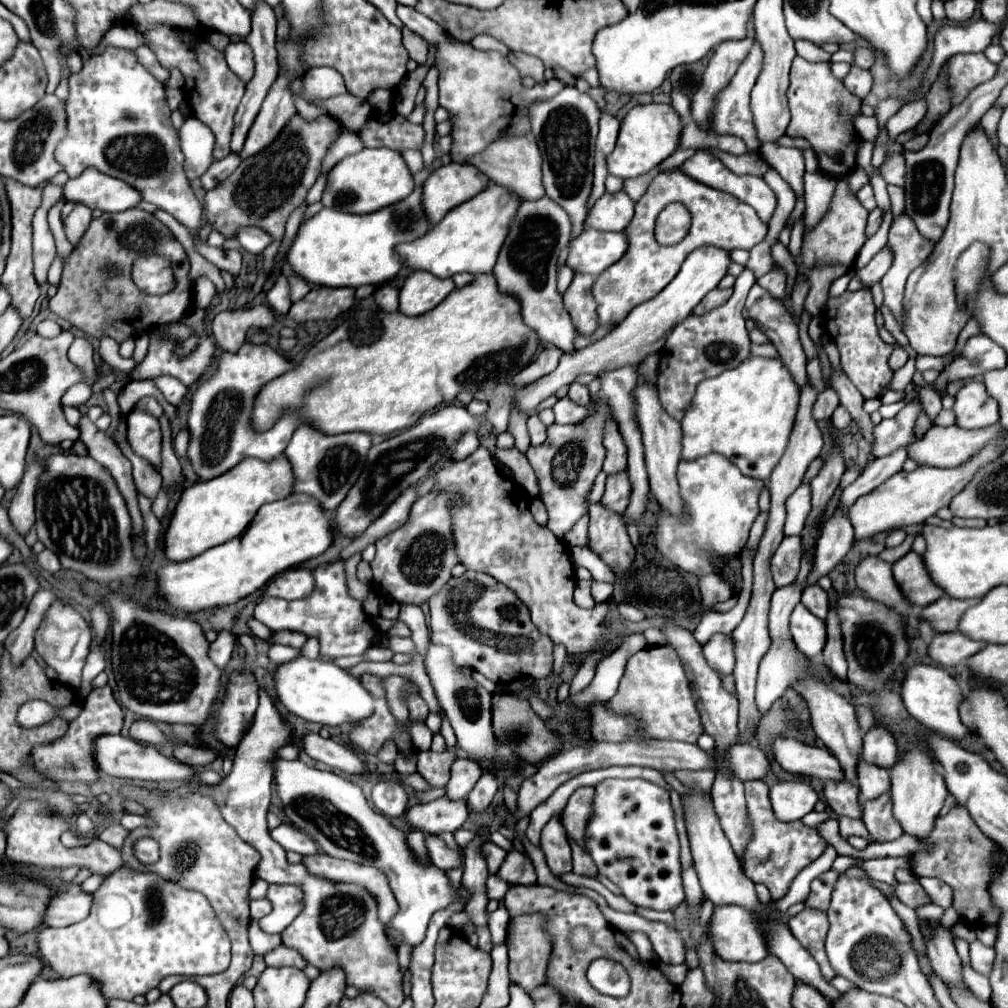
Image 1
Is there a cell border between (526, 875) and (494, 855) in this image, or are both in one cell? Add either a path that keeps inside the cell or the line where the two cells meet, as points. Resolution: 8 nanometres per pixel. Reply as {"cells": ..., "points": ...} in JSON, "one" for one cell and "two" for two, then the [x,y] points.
{"cells":"two","points":[[496,875],[496,872],[498,872],[500,866],[502,865],[502,862],[504,861],[504,858],[506,857],[507,851]]}

